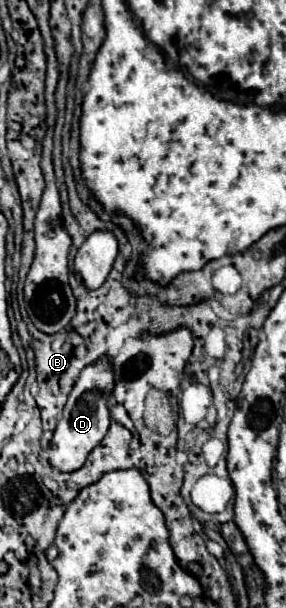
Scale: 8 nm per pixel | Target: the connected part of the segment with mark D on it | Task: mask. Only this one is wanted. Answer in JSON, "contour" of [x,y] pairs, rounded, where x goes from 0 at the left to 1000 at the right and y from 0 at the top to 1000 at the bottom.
{"contour":[[[350,590],[350,594],[294,604],[294,610],[280,613],[280,623],[266,627],[266,633],[238,653],[217,689],[203,692],[189,719],[175,725],[168,758],[189,771],[203,771],[217,778],[252,778],[252,775],[280,771],[294,765],[308,745],[364,722],[364,715],[385,702],[385,676],[371,669],[371,656],[385,653],[392,640],[399,640],[399,617],[392,617],[392,604],[378,600],[371,590]]]}

